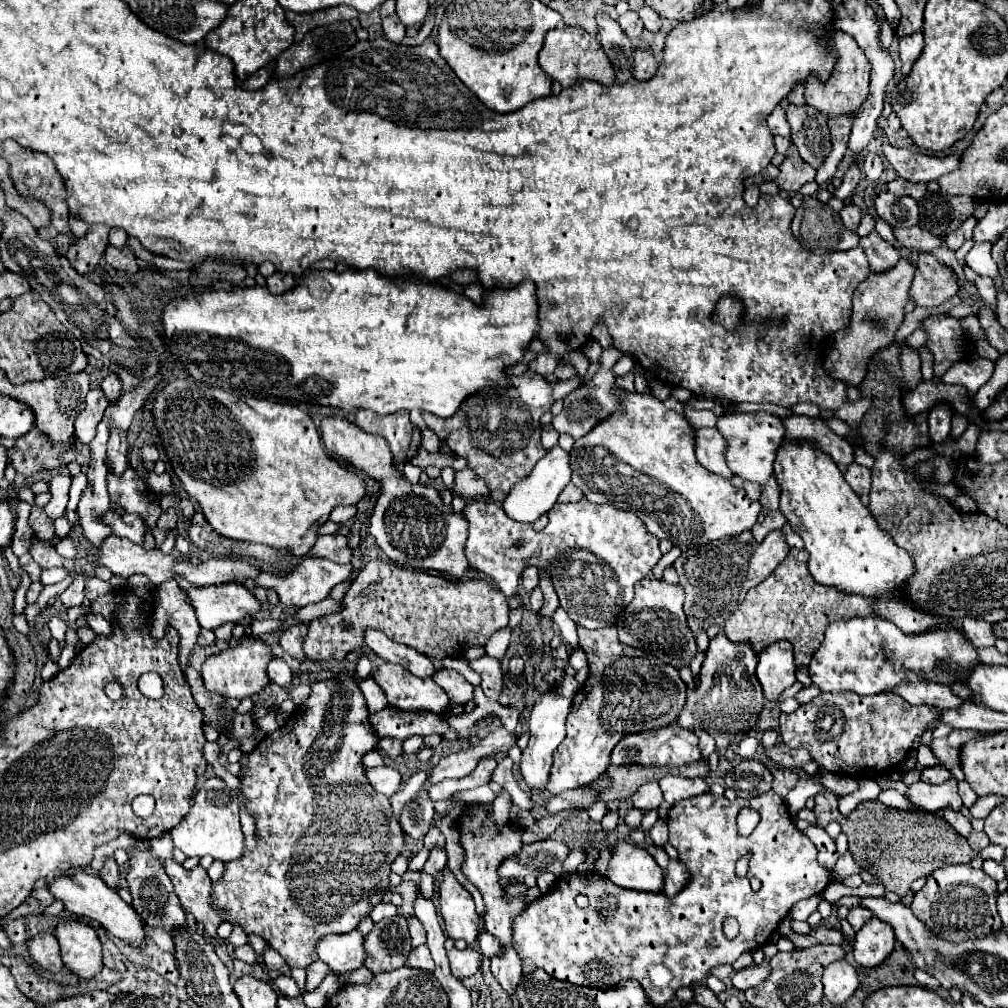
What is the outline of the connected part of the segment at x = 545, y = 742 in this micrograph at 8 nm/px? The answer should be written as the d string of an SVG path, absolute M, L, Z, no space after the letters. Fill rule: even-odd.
M554 688L544 690L540 694L540 698L536 700L536 704L532 706L530 712L530 720L528 720L528 732L530 732L530 742L528 746L522 750L522 760L520 760L520 772L526 780L526 784L534 790L540 790L550 774L550 766L552 766L552 754L554 750L562 744L562 738L566 736L566 716L572 708L572 700L566 699L561 695L557 695Z

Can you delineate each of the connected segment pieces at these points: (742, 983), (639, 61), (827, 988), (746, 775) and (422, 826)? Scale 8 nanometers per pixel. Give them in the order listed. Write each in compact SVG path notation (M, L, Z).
M764 958L762 964L752 964L748 968L742 968L734 974L732 984L738 990L748 990L752 986L758 986L762 980L766 980L766 976L770 976L770 962L768 958Z
M636 50L634 52L634 70L636 70L634 78L650 80L658 70L658 62L648 50Z
M838 960L838 962L832 962L824 970L822 984L824 984L824 996L834 1006L840 1006L854 994L854 990L858 988L860 982L858 982L858 974L850 962Z
M740 760L726 772L726 786L734 788L740 798L754 798L770 790L772 774L758 760Z
M422 790L410 804L406 804L406 808L402 810L400 816L400 826L406 834L410 834L412 838L420 838L426 834L426 830L432 824L432 800L428 798L428 790Z

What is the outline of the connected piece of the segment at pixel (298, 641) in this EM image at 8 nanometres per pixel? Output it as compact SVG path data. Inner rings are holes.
M302 622L302 624L296 624L296 626L290 626L282 632L280 636L280 646L296 660L304 660L304 652L302 652L302 640L306 636L306 630L308 630L308 624Z

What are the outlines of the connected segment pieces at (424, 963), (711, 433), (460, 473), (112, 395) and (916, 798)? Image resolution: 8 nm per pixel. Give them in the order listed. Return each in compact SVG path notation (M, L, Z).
M422 944L422 946L418 946L418 948L414 948L414 950L410 952L410 956L408 956L408 966L412 966L412 968L422 968L422 970L428 970L428 972L434 970L434 960L432 960L430 950L428 950L426 944Z
M698 428L694 434L694 446L696 446L696 458L702 466L706 466L714 474L732 478L732 472L724 462L726 440L720 436L716 428Z
M474 466L472 468L464 468L464 470L456 470L456 474L454 474L454 490L456 490L456 494L460 494L464 498L486 496L490 482L486 482L482 474L477 474L481 477L478 478L472 470L476 473Z
M110 374L110 376L106 376L102 380L102 390L104 390L104 394L106 394L106 398L110 402L114 402L114 400L120 398L120 388L122 388L122 384L120 384L120 380L118 380L116 374Z
M950 776L950 780L946 780L944 784L938 784L938 786L924 784L924 782L910 784L908 800L928 812L938 812L948 806L952 810L962 808L962 798L958 796L958 780L954 776Z

